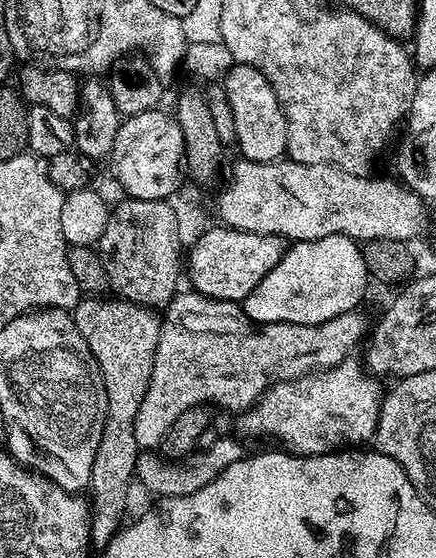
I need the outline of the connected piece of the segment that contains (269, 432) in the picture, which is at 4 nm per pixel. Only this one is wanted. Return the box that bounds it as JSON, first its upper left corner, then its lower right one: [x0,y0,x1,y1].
[239,356,381,456]

